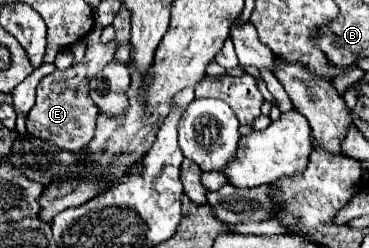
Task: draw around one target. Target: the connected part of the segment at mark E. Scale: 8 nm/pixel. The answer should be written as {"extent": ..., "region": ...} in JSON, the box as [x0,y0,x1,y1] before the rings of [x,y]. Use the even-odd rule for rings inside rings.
{"extent":[26,26,116,152],"region":[[[94,26],[88,34],[88,46],[82,62],[68,70],[56,70],[54,74],[44,76],[40,80],[36,88],[36,104],[26,116],[28,132],[42,140],[50,140],[62,150],[72,150],[72,152],[82,150],[92,140],[98,118],[98,108],[88,96],[88,84],[94,78],[94,74],[98,74],[98,70],[102,70],[102,66],[106,66],[112,60],[114,50],[116,50],[114,42],[108,44],[100,42],[100,28]]]}

